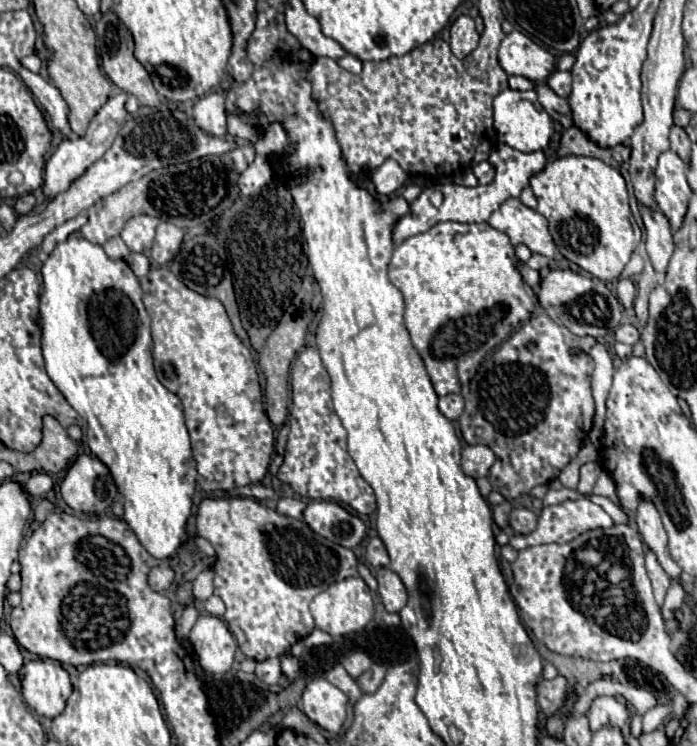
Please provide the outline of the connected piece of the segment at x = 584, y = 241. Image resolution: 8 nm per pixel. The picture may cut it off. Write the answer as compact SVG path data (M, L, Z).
M559 157L547 163L541 173L531 177L531 189L539 201L537 211L545 215L549 221L555 245L571 263L577 263L581 269L589 271L593 277L601 281L613 281L623 273L631 253L637 247L637 241L642 240L642 232L635 223L629 206L625 179L617 169L593 157Z

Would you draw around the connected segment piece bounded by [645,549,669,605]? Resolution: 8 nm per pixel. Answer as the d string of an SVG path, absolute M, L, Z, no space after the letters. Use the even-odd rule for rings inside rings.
M651 549L647 551L645 565L647 565L649 579L651 579L651 583L653 583L655 599L657 599L659 605L663 605L663 599L665 599L665 593L667 593L667 587L669 587L669 575L663 571L663 567L659 567L659 561L655 559L655 553L653 553Z

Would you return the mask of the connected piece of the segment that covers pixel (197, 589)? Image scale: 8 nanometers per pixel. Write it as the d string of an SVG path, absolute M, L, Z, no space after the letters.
M205 569L195 581L193 581L193 595L197 601L205 601L213 595L213 571Z

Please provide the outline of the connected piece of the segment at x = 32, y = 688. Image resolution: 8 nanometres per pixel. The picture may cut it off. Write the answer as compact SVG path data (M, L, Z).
M22 647L20 650L24 661L29 661L19 671L27 705L41 717L57 717L71 695L69 673L55 661L39 658Z

